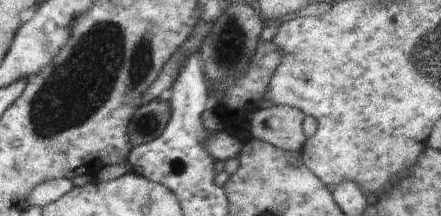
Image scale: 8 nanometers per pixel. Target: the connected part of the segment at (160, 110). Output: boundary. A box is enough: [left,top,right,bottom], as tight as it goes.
[129,95,171,147]

